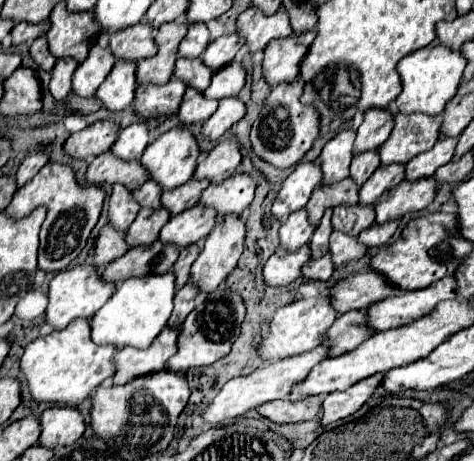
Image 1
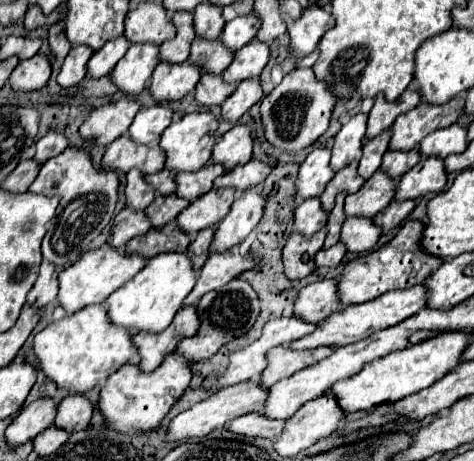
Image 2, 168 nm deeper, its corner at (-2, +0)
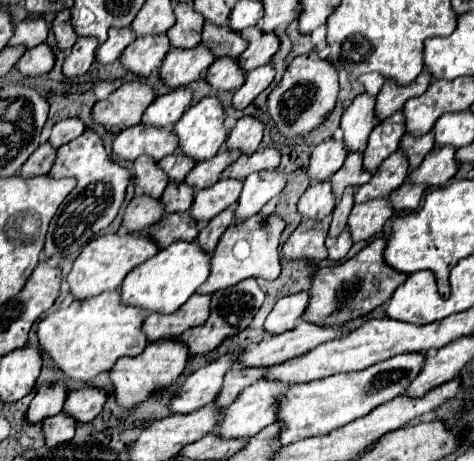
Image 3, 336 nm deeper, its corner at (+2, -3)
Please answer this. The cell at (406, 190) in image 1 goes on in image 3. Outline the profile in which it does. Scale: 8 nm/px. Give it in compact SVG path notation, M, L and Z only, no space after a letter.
M434 146L424 158L424 162L418 166L418 170L412 172L406 180L426 182L430 186L444 186L456 172L458 172L456 148Z

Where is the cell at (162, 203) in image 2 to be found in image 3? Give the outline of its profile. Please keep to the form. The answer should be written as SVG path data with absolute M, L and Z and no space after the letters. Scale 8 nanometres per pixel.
M170 182L162 194L162 204L166 208L166 212L180 212L184 214L186 210L190 210L192 200L194 200L194 188L188 186L186 182Z

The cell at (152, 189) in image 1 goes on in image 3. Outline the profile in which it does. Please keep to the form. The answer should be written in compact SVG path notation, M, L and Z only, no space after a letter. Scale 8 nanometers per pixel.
M176 150L172 156L166 156L164 160L160 160L160 168L166 170L166 174L170 176L172 182L182 182L188 172L194 168L196 160L184 156L180 150Z

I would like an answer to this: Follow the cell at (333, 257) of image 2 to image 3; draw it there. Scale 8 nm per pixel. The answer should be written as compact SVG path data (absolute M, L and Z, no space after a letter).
M344 228L344 232L340 232L338 238L328 238L326 240L328 258L330 260L342 260L348 254L348 250L352 248L352 244L354 244L354 240L352 240L348 228Z

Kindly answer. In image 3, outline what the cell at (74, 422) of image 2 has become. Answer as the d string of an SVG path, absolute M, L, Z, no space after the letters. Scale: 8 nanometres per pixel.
M84 386L68 394L64 402L64 412L68 412L80 424L84 424L84 422L94 420L102 412L106 398L108 398L108 392L104 388Z

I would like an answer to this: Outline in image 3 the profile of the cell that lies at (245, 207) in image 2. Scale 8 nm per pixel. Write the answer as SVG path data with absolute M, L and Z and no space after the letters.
M272 170L272 172L254 172L246 178L244 190L240 194L238 206L236 206L236 218L244 220L260 212L260 208L282 192L286 184L286 176Z

